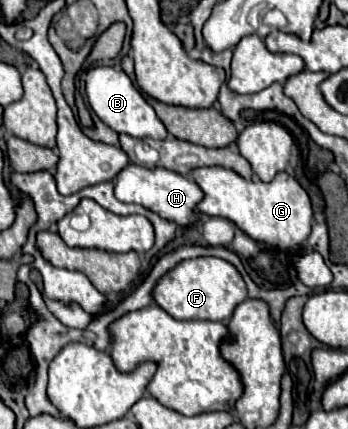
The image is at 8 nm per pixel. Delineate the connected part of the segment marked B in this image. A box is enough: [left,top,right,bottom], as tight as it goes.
[85,66,167,140]

